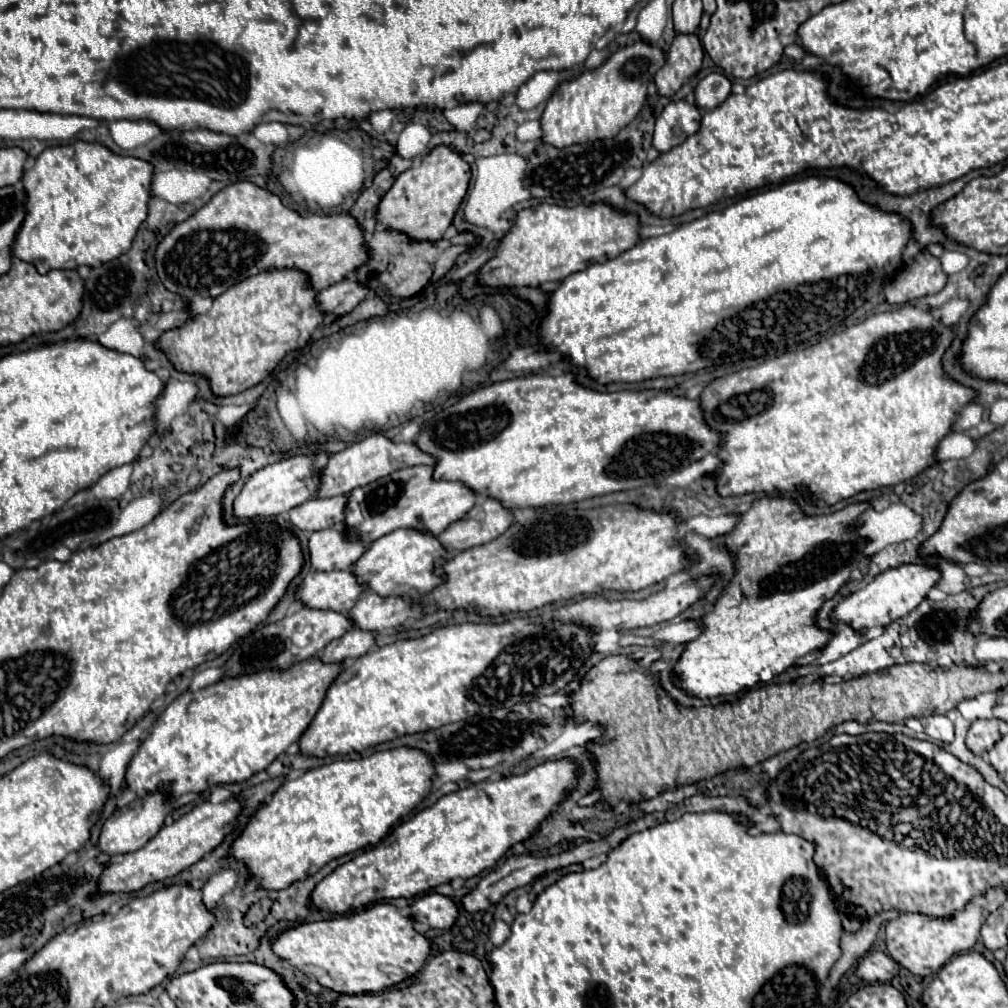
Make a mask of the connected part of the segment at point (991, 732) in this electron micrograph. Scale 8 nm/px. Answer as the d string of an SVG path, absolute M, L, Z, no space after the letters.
M977 719L967 733L967 747L981 755L991 749L997 739L1001 739L997 719Z

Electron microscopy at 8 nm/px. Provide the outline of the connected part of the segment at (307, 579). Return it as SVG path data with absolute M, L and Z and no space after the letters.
M311 571L303 577L303 585L297 593L297 599L305 601L307 607L311 609L333 609L339 613L347 613L353 605L355 599L359 599L359 595L363 595L363 587L359 587L359 583L355 583L355 575L351 575L349 571Z

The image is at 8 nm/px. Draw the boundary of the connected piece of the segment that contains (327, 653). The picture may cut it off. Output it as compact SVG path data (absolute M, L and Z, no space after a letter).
M359 627L347 631L343 637L331 641L323 653L321 659L327 663L339 663L345 659L357 659L359 655L365 655L375 647L375 633L373 631L359 631Z

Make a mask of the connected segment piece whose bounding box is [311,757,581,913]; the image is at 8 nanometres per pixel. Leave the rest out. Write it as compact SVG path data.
M563 757L557 761L545 761L523 775L509 775L499 781L481 781L449 793L441 797L433 807L425 807L417 811L409 821L397 825L391 835L387 835L377 847L357 855L355 859L339 865L331 875L327 875L311 893L311 905L333 911L345 913L355 907L365 907L377 899L397 899L405 897L411 899L417 893L425 893L441 883L449 883L457 877L469 879L479 875L483 869L495 867L495 863L515 845L531 835L535 835L545 819L549 819L551 811L559 807L575 789L581 777L581 767L577 761Z

